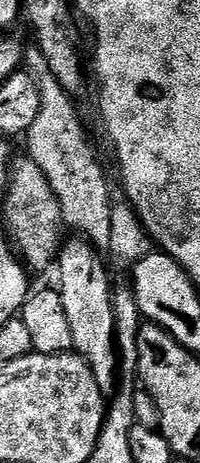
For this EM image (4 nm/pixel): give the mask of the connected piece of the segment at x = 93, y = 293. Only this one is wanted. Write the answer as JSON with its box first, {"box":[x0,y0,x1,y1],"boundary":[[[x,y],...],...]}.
{"box":[55,236,119,392],"boundary":[[[81,236],[62,245],[55,263],[55,270],[61,273],[59,293],[63,300],[63,312],[67,312],[67,324],[71,324],[73,350],[95,372],[99,388],[109,392],[119,382],[119,351],[115,332],[115,312],[113,311],[114,279],[109,279],[109,270],[105,267],[102,255],[92,243]]]}

